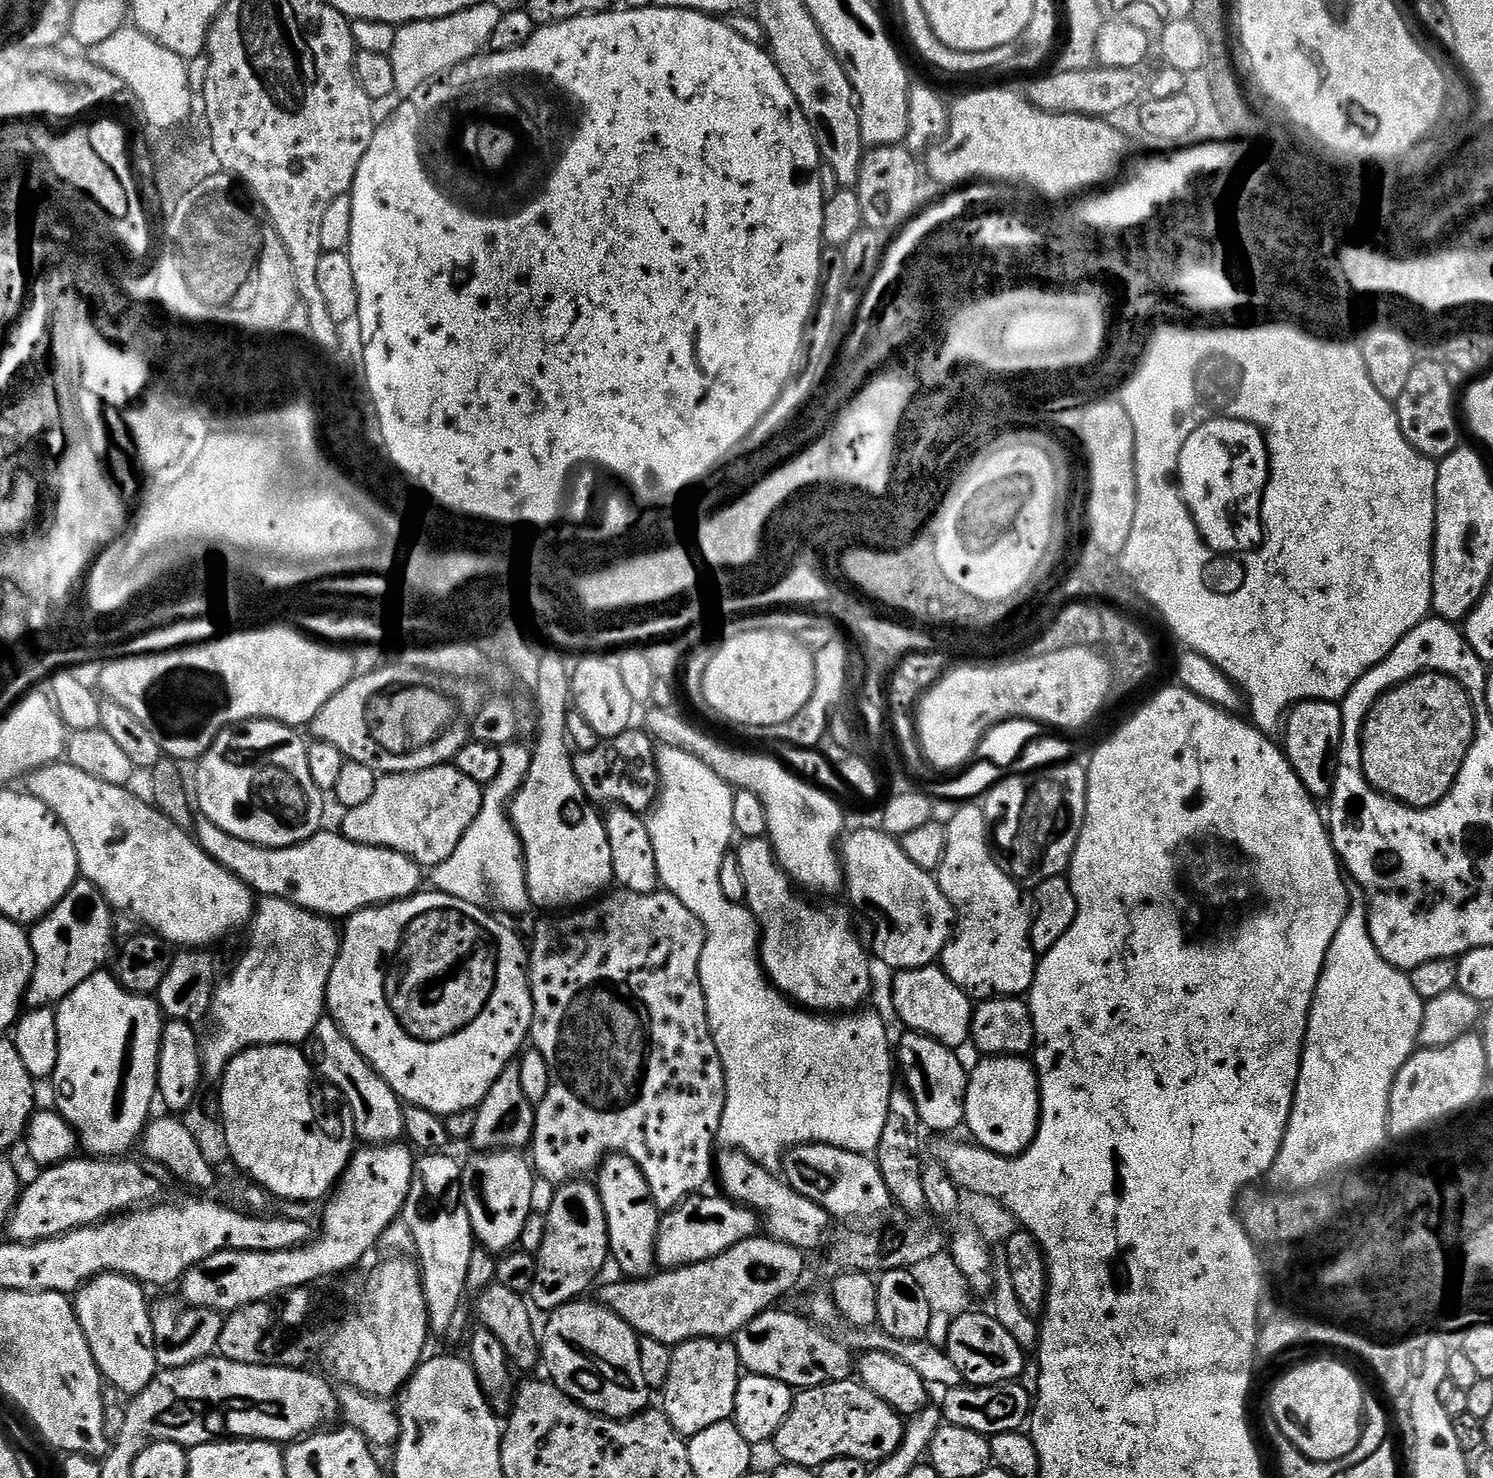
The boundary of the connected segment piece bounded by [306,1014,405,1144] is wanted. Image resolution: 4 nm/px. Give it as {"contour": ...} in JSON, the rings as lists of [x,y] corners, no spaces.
{"contour":[[[326,1014],[318,1026],[314,1026],[306,1042],[306,1055],[313,1069],[319,1075],[321,1072],[348,1099],[348,1108],[352,1111],[350,1120],[355,1124],[356,1135],[361,1141],[368,1144],[390,1144],[404,1136],[405,1105],[396,1091],[374,1071],[366,1057],[354,1046],[354,1042],[346,1038],[331,1015]]]}

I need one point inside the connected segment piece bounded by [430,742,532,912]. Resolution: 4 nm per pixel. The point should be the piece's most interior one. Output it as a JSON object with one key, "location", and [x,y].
{"location":[489,861]}

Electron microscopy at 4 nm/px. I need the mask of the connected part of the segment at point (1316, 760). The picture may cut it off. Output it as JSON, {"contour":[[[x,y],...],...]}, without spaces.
{"contour":[[[1304,700],[1295,705],[1286,717],[1282,747],[1287,752],[1288,760],[1298,774],[1302,786],[1306,786],[1306,790],[1317,801],[1327,801],[1334,790],[1336,766],[1343,737],[1342,710],[1339,703],[1331,700]]]}

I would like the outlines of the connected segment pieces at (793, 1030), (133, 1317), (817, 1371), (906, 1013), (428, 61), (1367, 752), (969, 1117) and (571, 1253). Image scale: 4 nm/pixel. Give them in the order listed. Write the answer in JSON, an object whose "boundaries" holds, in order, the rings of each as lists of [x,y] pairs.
{"boundaries":[[[[661,747],[656,753],[656,765],[660,771],[660,795],[658,803],[651,809],[647,821],[650,830],[650,842],[654,842],[654,862],[658,862],[660,883],[663,891],[674,894],[674,898],[678,898],[678,902],[682,902],[682,906],[686,906],[686,910],[690,910],[690,914],[694,914],[694,918],[698,918],[698,922],[702,922],[704,927],[705,937],[702,946],[702,958],[700,959],[700,981],[706,998],[706,1010],[708,1011],[714,1046],[718,1046],[718,1054],[722,1058],[724,1077],[726,1078],[726,1106],[722,1110],[719,1143],[725,1149],[745,1152],[751,1160],[758,1162],[766,1171],[775,1173],[781,1171],[786,1153],[800,1144],[829,1144],[851,1152],[875,1153],[878,1142],[882,1142],[882,1130],[886,1127],[886,1116],[890,1110],[890,1098],[894,1087],[894,1081],[892,1081],[894,1044],[893,1041],[892,1044],[888,1041],[888,1028],[884,1025],[883,1018],[876,1012],[864,1012],[865,1010],[856,1010],[851,1014],[817,1014],[800,1007],[799,1004],[789,1000],[784,993],[779,992],[774,987],[760,962],[762,933],[756,915],[743,903],[735,904],[726,898],[721,885],[722,862],[730,854],[730,849],[733,847],[732,836],[737,835],[734,826],[736,792],[732,785],[726,783],[710,766],[706,766],[706,762],[702,762],[697,756],[681,748]]],[[[107,1272],[92,1278],[74,1296],[76,1317],[101,1376],[128,1398],[146,1390],[158,1371],[152,1309],[144,1291],[143,1283],[121,1273]]],[[[764,1311],[735,1335],[734,1343],[745,1373],[778,1378],[778,1382],[786,1382],[793,1390],[826,1386],[853,1375],[854,1356],[852,1360],[853,1353],[847,1343],[839,1344],[824,1333],[827,1331],[823,1327],[803,1315],[776,1311]]],[[[939,966],[926,968],[906,968],[895,973],[896,981],[892,984],[892,1004],[896,1007],[896,1016],[905,1025],[905,1029],[920,1032],[923,1036],[934,1038],[942,1042],[942,1046],[953,1050],[960,1050],[963,1044],[969,1043],[972,1034],[972,1013],[974,1011],[973,1001],[969,993],[959,988],[950,977],[944,973]]],[[[482,2],[478,6],[470,6],[470,10],[462,10],[446,18],[415,20],[399,25],[391,55],[397,93],[404,98],[415,97],[412,95],[427,80],[432,80],[443,72],[444,75],[451,73],[462,62],[475,60],[491,45],[492,35],[498,27],[501,15],[502,8],[498,5]]],[[[1425,672],[1385,692],[1361,729],[1364,776],[1385,796],[1410,808],[1431,808],[1448,796],[1476,737],[1476,711],[1468,692],[1452,676]]],[[[990,1056],[971,1069],[968,1093],[964,1099],[964,1124],[972,1131],[971,1139],[981,1148],[997,1152],[999,1156],[1018,1156],[1026,1152],[1040,1129],[1040,1080],[1031,1059],[1022,1056]]],[[[577,1178],[569,1183],[561,1184],[555,1189],[556,1197],[552,1200],[552,1205],[549,1206],[548,1212],[546,1211],[546,1221],[547,1221],[547,1232],[544,1235],[544,1241],[542,1242],[538,1255],[536,1256],[537,1264],[537,1278],[532,1286],[532,1291],[530,1293],[530,1300],[537,1309],[538,1307],[544,1311],[544,1314],[551,1314],[556,1311],[556,1309],[561,1308],[563,1304],[570,1304],[581,1299],[580,1296],[592,1283],[596,1280],[596,1275],[604,1268],[604,1263],[609,1263],[610,1253],[608,1250],[608,1227],[606,1226],[606,1214],[602,1210],[602,1202],[600,1201],[600,1193],[595,1187],[592,1188],[588,1184],[583,1184],[583,1179]]]]}

